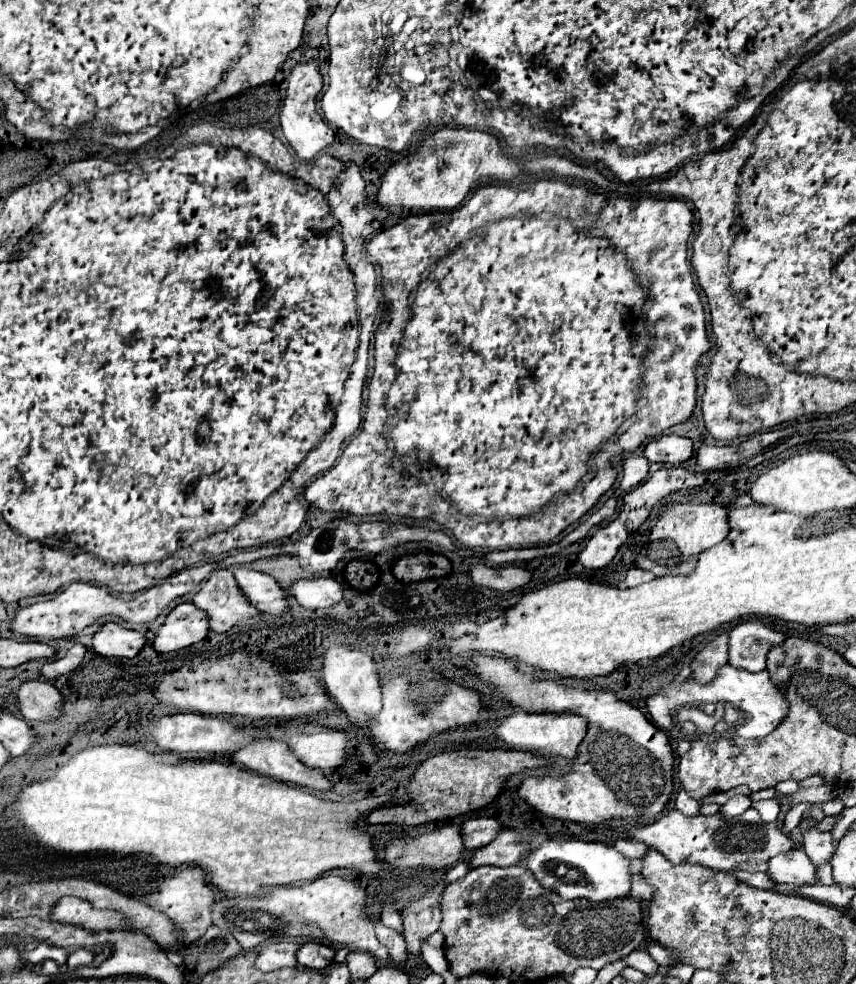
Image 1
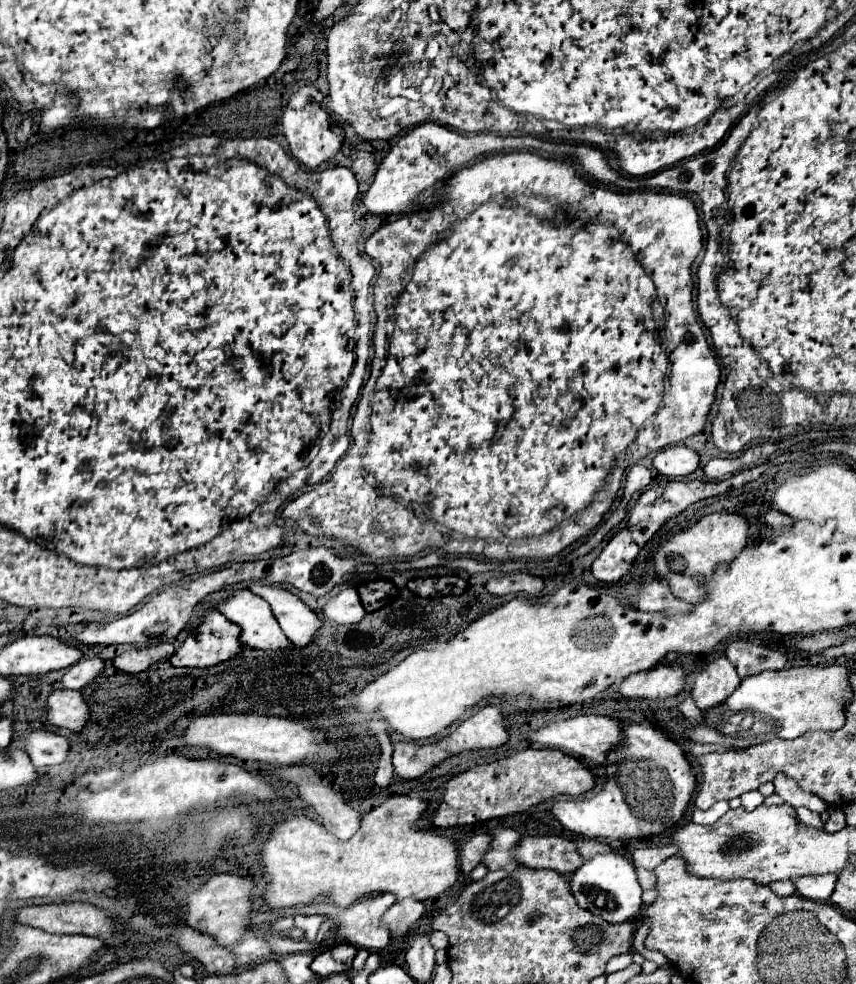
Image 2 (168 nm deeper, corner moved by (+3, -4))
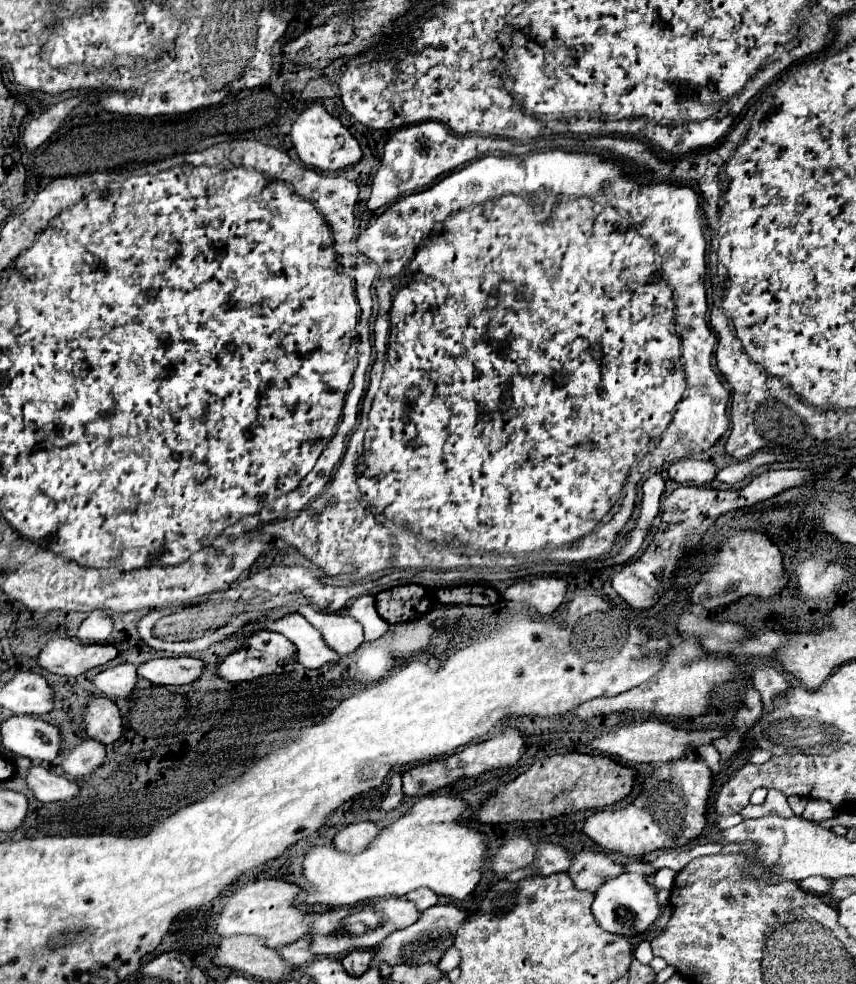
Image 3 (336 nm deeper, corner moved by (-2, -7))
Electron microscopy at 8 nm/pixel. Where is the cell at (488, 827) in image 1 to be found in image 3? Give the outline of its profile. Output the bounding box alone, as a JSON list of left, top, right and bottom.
[533,844,573,876]

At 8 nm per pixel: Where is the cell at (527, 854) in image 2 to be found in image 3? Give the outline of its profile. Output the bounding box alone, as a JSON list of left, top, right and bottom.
[569,850,625,892]

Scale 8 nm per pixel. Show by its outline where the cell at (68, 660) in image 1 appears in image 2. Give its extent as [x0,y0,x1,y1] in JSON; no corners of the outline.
[62,657,104,689]

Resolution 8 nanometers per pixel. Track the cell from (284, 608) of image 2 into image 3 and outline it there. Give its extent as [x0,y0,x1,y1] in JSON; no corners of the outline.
[299,606,363,654]

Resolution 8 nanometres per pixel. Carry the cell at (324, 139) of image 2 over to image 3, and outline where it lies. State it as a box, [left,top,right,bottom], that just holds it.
[291,104,361,172]

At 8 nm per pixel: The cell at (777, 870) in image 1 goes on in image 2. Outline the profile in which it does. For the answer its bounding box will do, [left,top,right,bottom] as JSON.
[790,873,836,901]

